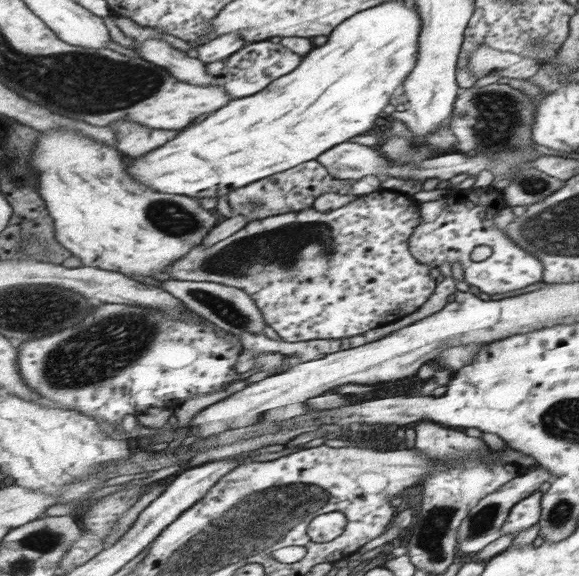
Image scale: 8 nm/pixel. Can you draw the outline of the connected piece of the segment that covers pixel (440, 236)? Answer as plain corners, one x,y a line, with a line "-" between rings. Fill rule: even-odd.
490,187
451,190
439,200
421,203
420,227
416,227
416,233
409,242
412,255
415,255
420,263
438,268
443,263
459,263
464,271
464,279
470,287
478,287
488,295
503,297
522,292
522,289
525,291
534,288
534,283
544,281
545,265
536,254
520,247
512,237
508,237
504,228
496,227
496,215
507,205
502,191
-
480,245
488,245
492,248
492,254
481,262
472,261
472,251

